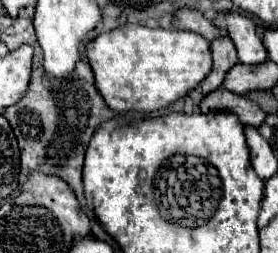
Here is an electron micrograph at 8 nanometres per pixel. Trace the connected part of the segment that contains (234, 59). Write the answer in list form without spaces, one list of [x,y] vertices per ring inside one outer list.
[[[226,37],[226,39],[216,39],[212,41],[212,57],[214,57],[214,65],[210,75],[200,83],[200,91],[204,95],[208,95],[210,91],[218,89],[226,77],[226,73],[238,63],[238,55],[236,55],[236,47],[234,43]]]

